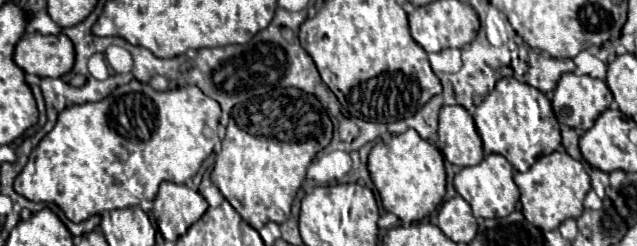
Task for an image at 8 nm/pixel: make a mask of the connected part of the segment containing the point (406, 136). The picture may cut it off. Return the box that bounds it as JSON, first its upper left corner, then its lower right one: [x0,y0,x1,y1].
[368,130,446,222]

